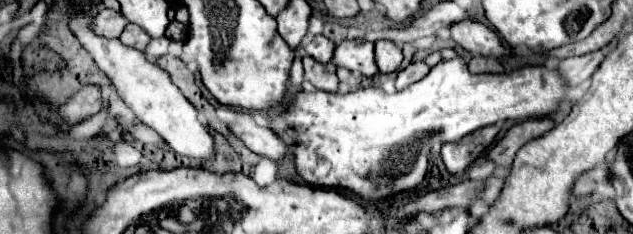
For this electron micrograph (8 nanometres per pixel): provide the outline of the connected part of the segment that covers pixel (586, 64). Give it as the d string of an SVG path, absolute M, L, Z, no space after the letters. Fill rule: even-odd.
M617 38L611 40L607 46L603 46L597 52L591 52L591 54L585 54L585 56L571 56L571 58L561 60L559 68L561 68L561 74L565 74L565 78L569 78L569 88L579 86L585 80L589 80L595 74L595 70L601 66L601 62L605 60L605 56L615 46L617 46Z

